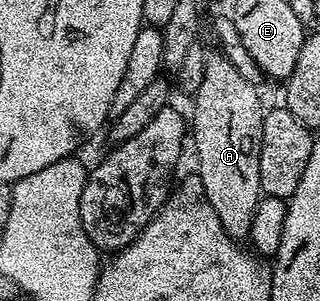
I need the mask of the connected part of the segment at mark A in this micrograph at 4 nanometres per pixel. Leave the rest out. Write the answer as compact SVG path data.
M221 53L208 58L205 65L205 77L201 80L201 89L193 96L195 108L189 111L189 139L195 142L195 159L199 162L197 174L203 186L203 196L213 205L213 213L221 217L225 233L237 241L243 241L251 234L253 213L257 209L261 192L259 189L259 166L261 165L261 129L265 106L259 100L260 88L254 83L245 81L233 65Z

